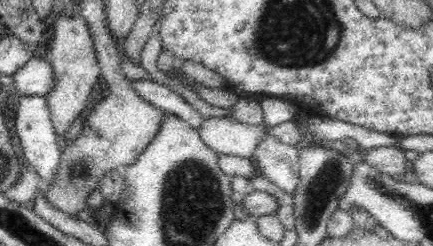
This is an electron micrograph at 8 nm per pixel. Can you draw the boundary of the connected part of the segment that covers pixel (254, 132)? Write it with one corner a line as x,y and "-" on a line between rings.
213,117
205,119
198,131
203,142
216,154
248,159
261,141
273,135
269,129
267,124
251,126
229,117

